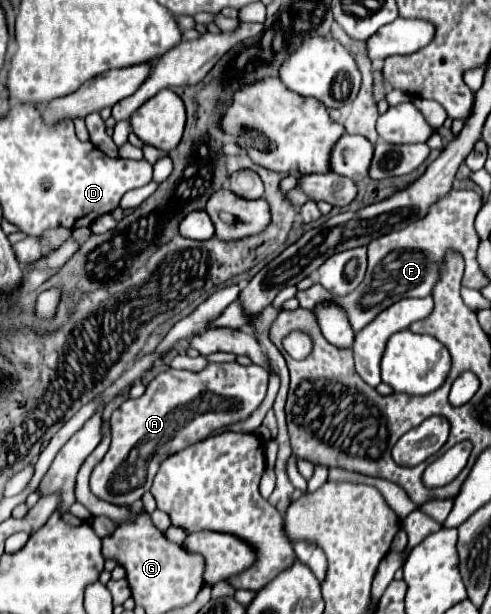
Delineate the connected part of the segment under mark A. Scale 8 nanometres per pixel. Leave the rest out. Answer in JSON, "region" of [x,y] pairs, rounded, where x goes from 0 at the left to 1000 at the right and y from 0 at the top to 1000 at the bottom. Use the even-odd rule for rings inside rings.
{"region":[[[424,591],[424,598],[403,607],[379,601],[338,601],[322,607],[297,627],[289,647],[257,650],[228,673],[228,725],[183,774],[187,803],[232,822],[281,816],[310,793],[338,744],[420,715],[440,699],[505,682],[538,653],[542,634],[546,604],[525,594]]]}

